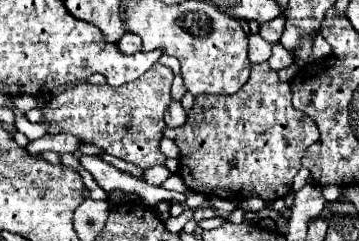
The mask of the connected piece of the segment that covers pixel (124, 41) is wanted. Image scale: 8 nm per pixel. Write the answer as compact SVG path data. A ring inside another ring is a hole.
M126 32L126 34L120 38L118 48L120 48L124 54L136 54L136 52L142 50L142 46L140 46L140 38L138 38L136 34L132 34L132 32Z

